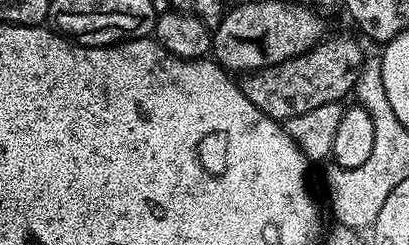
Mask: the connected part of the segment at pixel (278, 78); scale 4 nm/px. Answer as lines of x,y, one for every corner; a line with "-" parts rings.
334,35
331,39
329,36
323,38
311,51
247,74
240,86
248,101
252,101
260,113
275,121
285,121
300,117
300,113
308,113
320,105
345,100
345,95
349,96
354,90
363,60
364,52
356,40
349,39
346,35

